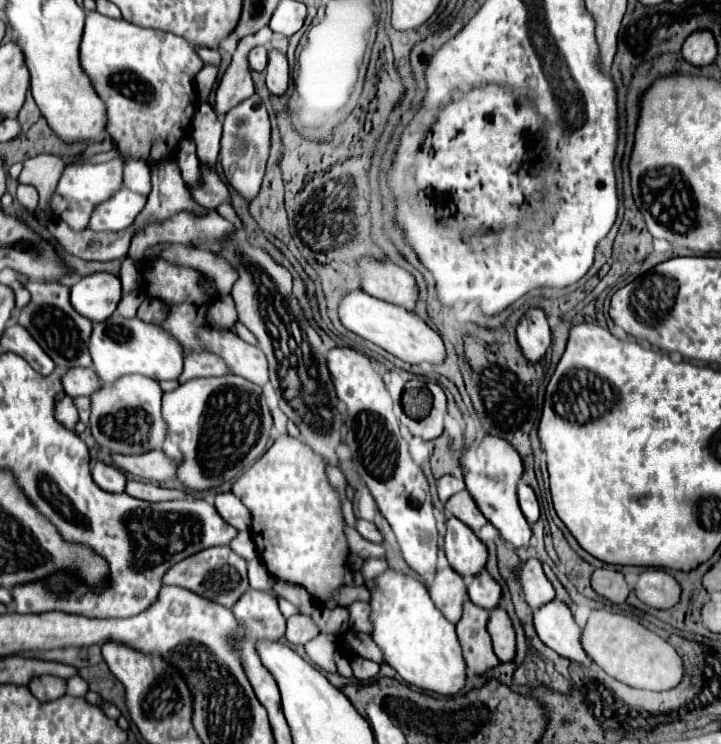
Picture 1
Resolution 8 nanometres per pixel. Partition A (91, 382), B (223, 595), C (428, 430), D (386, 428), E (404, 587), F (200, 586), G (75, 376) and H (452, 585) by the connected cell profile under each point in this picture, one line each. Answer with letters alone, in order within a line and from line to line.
A G
B F
C
D
E
H

